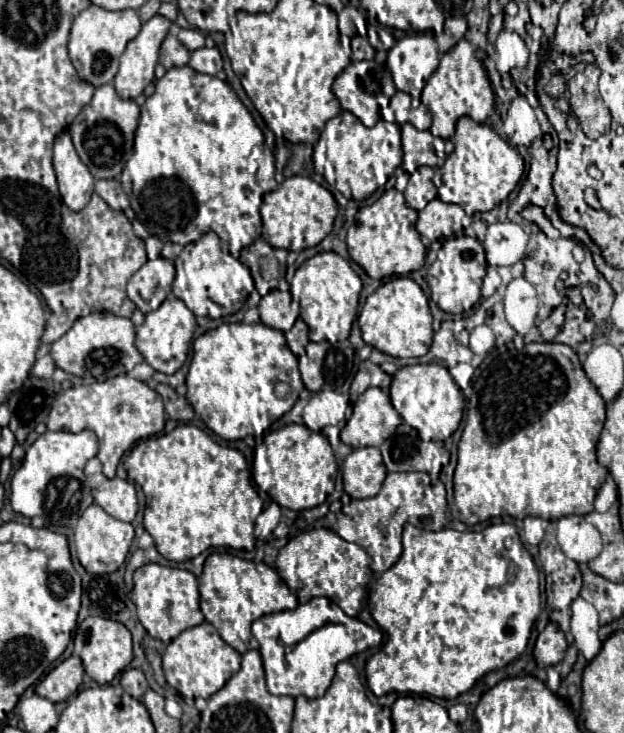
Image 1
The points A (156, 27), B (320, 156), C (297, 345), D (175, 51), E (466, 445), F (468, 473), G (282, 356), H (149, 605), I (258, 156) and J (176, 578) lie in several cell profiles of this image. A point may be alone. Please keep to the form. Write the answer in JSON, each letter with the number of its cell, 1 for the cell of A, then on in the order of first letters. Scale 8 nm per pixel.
{"A":1,"B":2,"C":3,"D":4,"E":5,"F":5,"G":6,"H":7,"I":8,"J":7}

